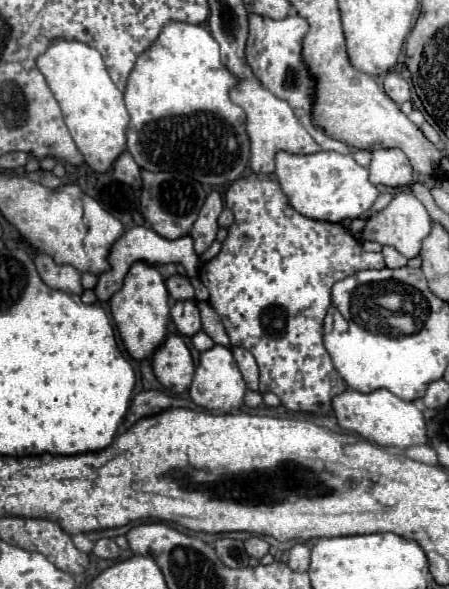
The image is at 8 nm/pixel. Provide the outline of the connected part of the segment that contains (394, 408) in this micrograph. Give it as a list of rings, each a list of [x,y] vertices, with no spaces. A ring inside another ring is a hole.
[[[347,388],[345,392],[333,396],[331,400],[337,422],[347,432],[357,432],[369,442],[375,442],[385,448],[407,448],[413,444],[427,444],[425,436],[425,418],[421,410],[413,402],[405,402],[391,394],[389,390],[373,390],[373,392],[357,392]]]

